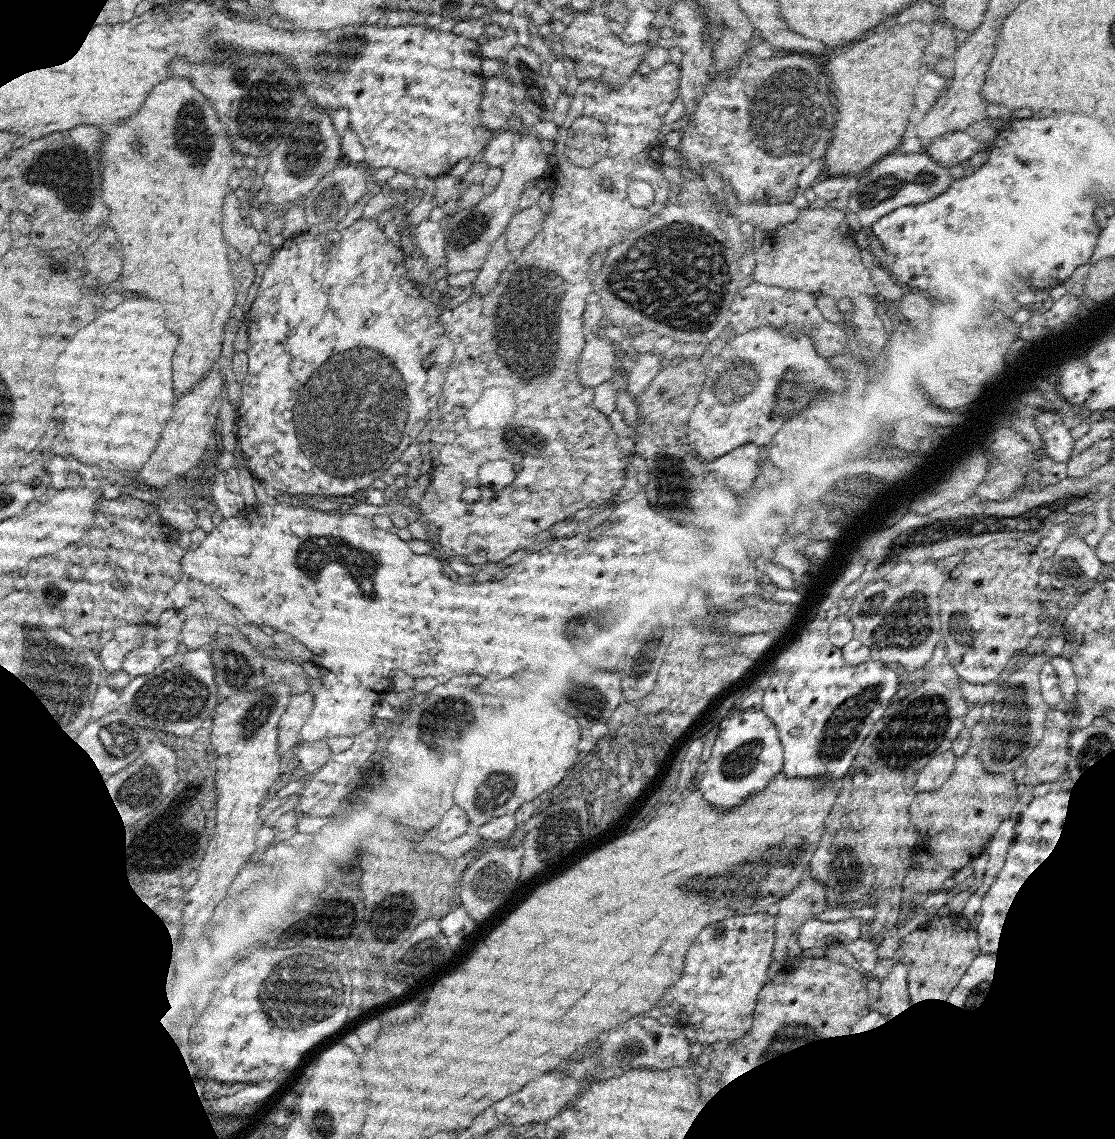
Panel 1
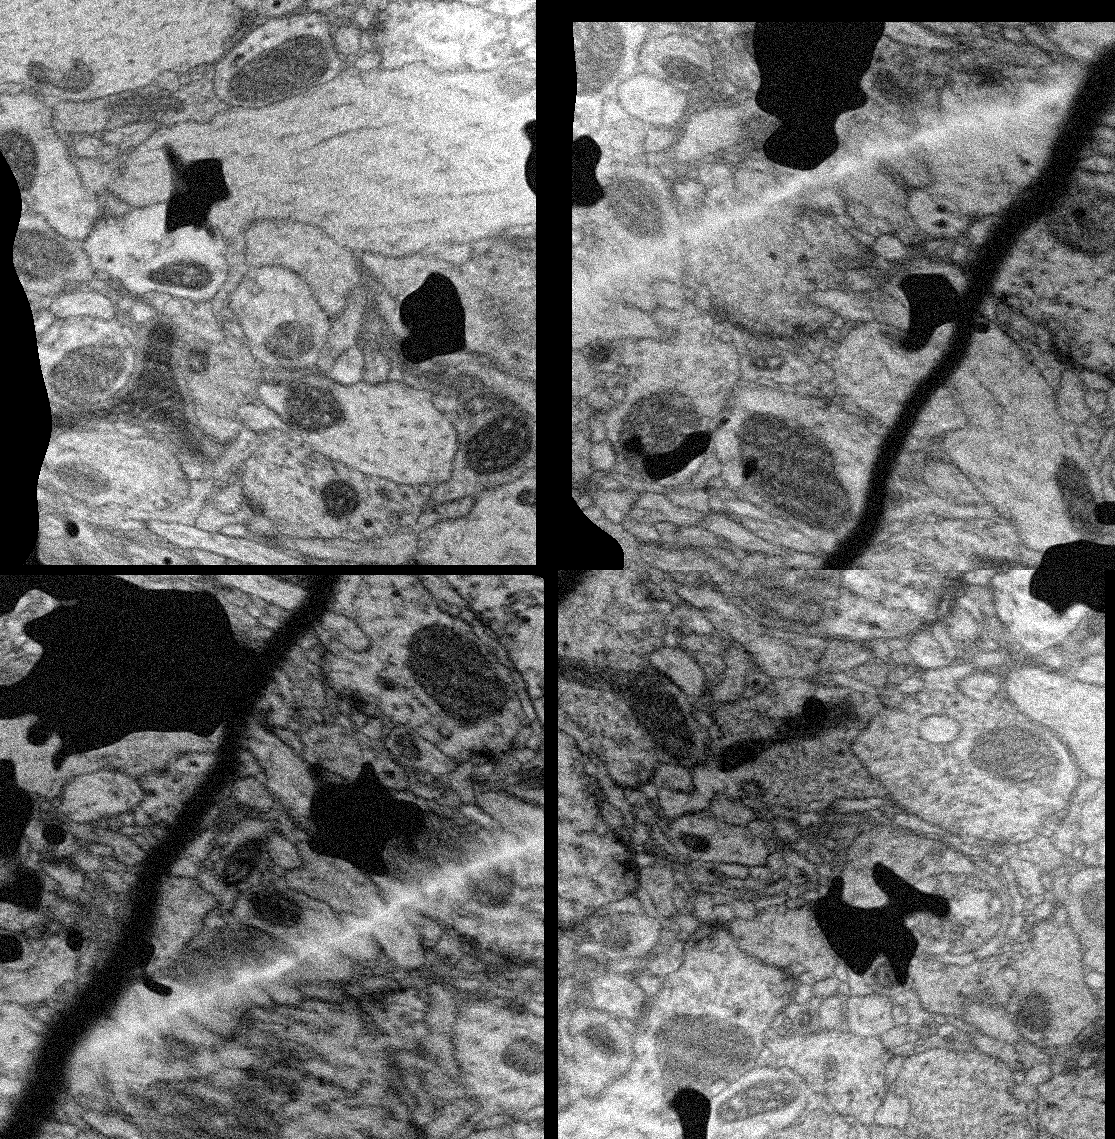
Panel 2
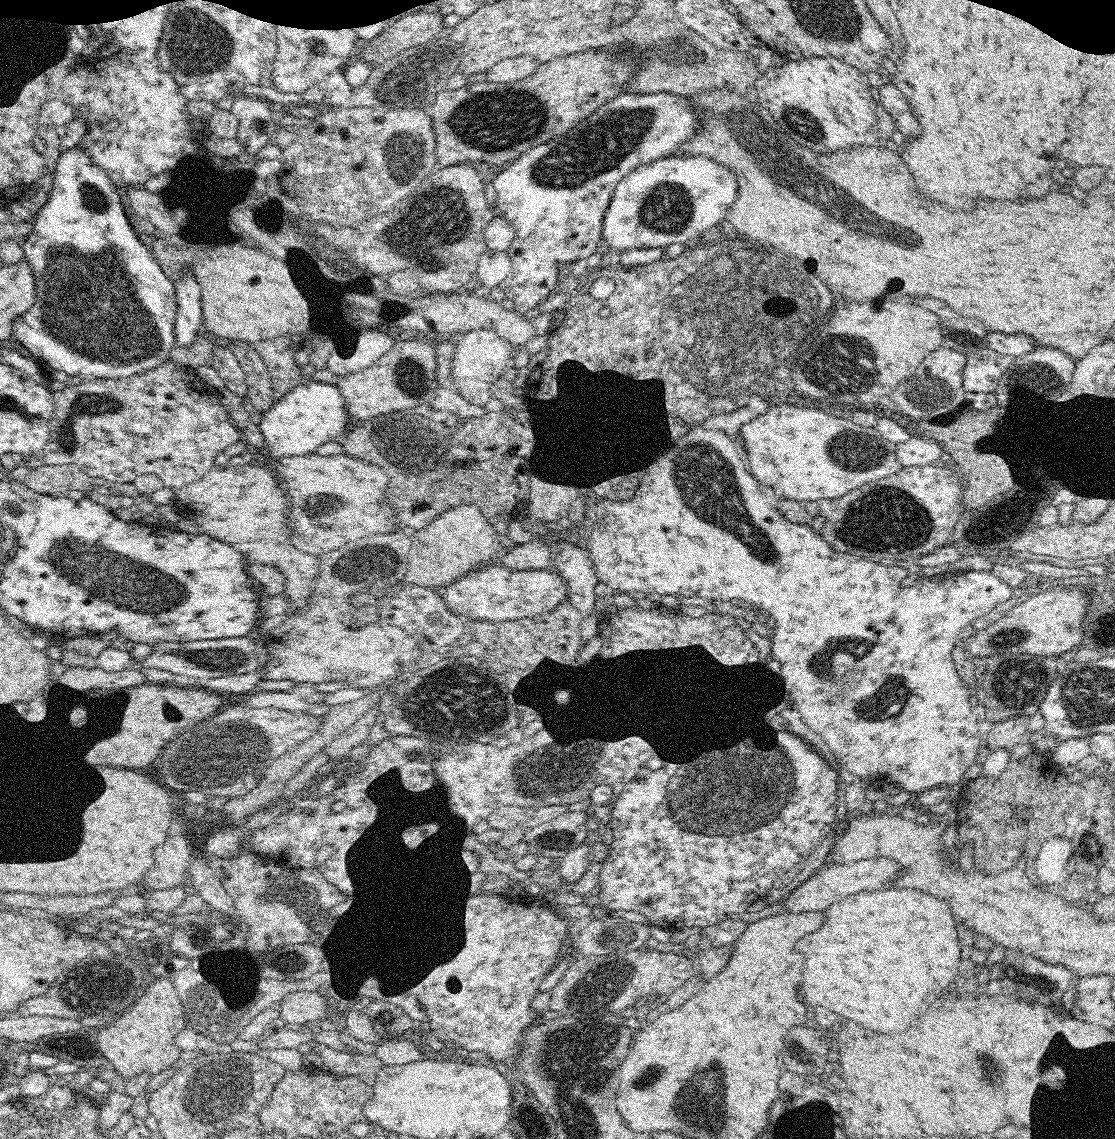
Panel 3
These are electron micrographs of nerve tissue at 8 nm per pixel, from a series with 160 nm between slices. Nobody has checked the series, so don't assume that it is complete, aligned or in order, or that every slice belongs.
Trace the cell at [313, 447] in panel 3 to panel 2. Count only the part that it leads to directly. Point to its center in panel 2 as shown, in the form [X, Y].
[401, 941]

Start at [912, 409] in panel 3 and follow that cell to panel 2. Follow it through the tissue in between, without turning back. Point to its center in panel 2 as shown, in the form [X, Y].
[283, 325]

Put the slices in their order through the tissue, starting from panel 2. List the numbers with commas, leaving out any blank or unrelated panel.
2, 1, 3

